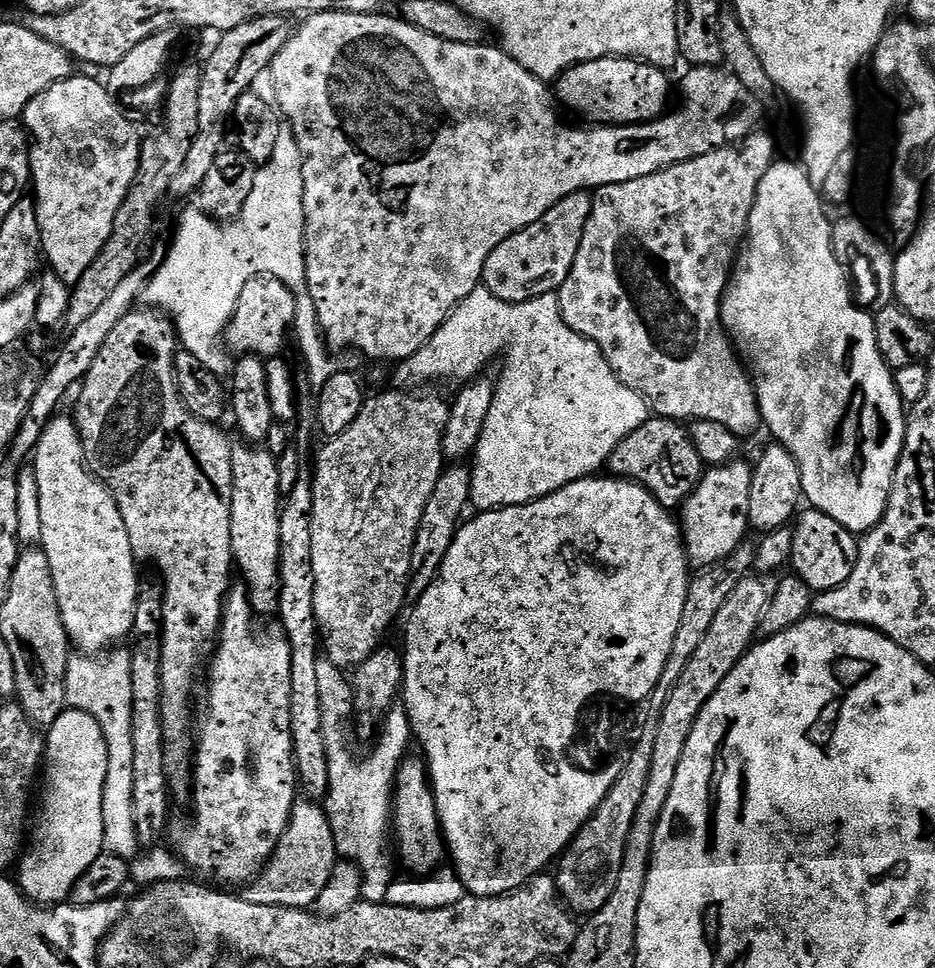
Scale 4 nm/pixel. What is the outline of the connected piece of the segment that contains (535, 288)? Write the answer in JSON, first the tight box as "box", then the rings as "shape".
{"box":[483,190,593,304],"shape":[[[588,190],[570,194],[562,198],[558,206],[550,206],[550,210],[546,210],[538,222],[518,230],[518,234],[510,234],[510,238],[497,246],[486,262],[483,283],[487,288],[502,298],[502,302],[511,304],[559,293],[570,278],[580,253],[592,198],[593,193]]]}

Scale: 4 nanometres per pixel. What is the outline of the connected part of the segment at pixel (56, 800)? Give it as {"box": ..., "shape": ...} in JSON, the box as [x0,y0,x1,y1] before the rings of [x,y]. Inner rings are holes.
{"box":[18,708,108,906],"shape":[[[68,708],[56,719],[47,729],[46,743],[44,746],[44,762],[42,765],[42,788],[44,784],[44,809],[40,812],[40,821],[36,824],[36,833],[31,833],[30,843],[27,845],[26,851],[23,853],[20,864],[20,880],[18,879],[18,887],[29,900],[41,906],[59,906],[69,899],[74,890],[74,886],[82,878],[82,874],[86,874],[86,870],[97,858],[105,851],[106,845],[106,829],[104,827],[104,787],[106,786],[106,774],[108,773],[108,747],[106,746],[106,738],[102,734],[102,726],[92,717],[90,712],[83,712],[77,708]]]}

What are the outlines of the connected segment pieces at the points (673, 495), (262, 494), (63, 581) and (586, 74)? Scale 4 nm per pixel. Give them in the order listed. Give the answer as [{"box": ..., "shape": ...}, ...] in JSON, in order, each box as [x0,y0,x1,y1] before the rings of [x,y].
[{"box":[606,418,706,510],"shape":[[[649,418],[637,432],[627,436],[612,451],[606,468],[613,477],[643,484],[669,510],[683,505],[688,495],[700,485],[706,471],[689,429],[683,423],[663,418]]]},{"box":[230,446,282,613],"shape":[[[240,446],[232,449],[232,513],[230,514],[230,542],[232,543],[232,559],[235,567],[244,575],[243,583],[246,585],[248,599],[252,603],[253,613],[272,612],[279,613],[280,610],[280,510],[282,507],[282,497],[278,486],[278,459],[275,455],[271,456],[264,446]]]},{"box":[34,414,142,653],"shape":[[[63,414],[53,418],[38,442],[34,459],[34,475],[38,482],[42,514],[42,534],[38,544],[44,549],[52,567],[64,629],[68,631],[69,641],[75,647],[77,644],[81,653],[107,653],[113,646],[129,639],[142,587],[140,576],[136,573],[138,561],[130,546],[130,534],[126,534],[126,522],[112,492],[103,481],[93,475],[89,465],[85,463],[84,443],[80,440],[80,431],[76,428],[75,419],[68,417],[67,420]]]},{"box":[554,56,669,126],"shape":[[[607,56],[575,64],[555,81],[554,92],[559,103],[572,112],[585,116],[585,121],[596,126],[644,124],[663,116],[668,104],[669,73],[642,60],[627,56]]]}]

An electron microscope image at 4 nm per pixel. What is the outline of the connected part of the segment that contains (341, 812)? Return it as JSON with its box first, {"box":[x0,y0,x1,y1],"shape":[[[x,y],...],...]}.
{"box":[317,655,466,910],"shape":[[[321,655],[318,663],[317,663],[317,681],[318,681],[318,692],[321,695],[321,701],[324,703],[324,737],[326,738],[326,756],[328,758],[328,789],[330,791],[330,795],[326,800],[326,811],[328,813],[328,819],[332,823],[332,828],[334,835],[336,835],[336,844],[338,846],[339,855],[343,857],[345,861],[351,862],[356,865],[357,868],[360,869],[362,873],[362,896],[363,899],[369,900],[370,902],[374,902],[375,904],[382,904],[387,901],[389,904],[393,904],[394,906],[406,906],[407,908],[421,908],[422,910],[434,910],[435,908],[441,908],[442,906],[454,906],[454,902],[458,902],[461,898],[466,895],[466,889],[463,882],[460,881],[460,873],[455,870],[449,870],[449,872],[444,872],[445,870],[436,870],[431,874],[421,875],[419,878],[412,878],[416,880],[396,880],[392,884],[392,864],[388,861],[388,832],[390,836],[390,829],[394,824],[394,785],[396,783],[396,775],[400,770],[400,765],[404,763],[406,757],[409,755],[408,752],[408,740],[413,739],[412,727],[408,725],[408,713],[404,711],[403,707],[396,706],[393,707],[390,712],[386,716],[383,717],[382,727],[378,732],[378,739],[376,745],[372,748],[372,753],[369,754],[368,760],[355,760],[352,757],[352,748],[350,746],[350,732],[348,730],[348,722],[351,716],[354,716],[355,713],[355,695],[353,685],[348,681],[348,683],[344,680],[342,670],[337,667],[336,664],[332,664],[328,658],[328,656]]]}

